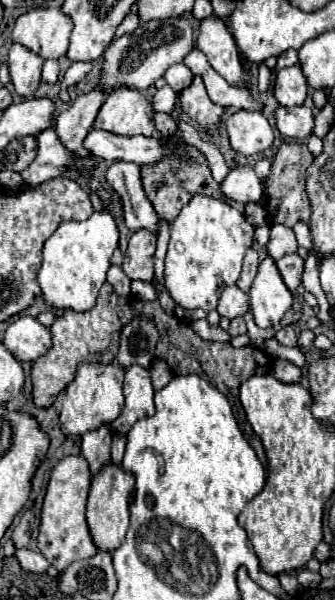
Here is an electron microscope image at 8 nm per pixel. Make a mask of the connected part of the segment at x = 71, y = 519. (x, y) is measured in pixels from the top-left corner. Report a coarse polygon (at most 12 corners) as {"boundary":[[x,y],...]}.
{"boundary":[[90,469],[50,473],[38,549],[58,573],[98,553],[86,525]]}

